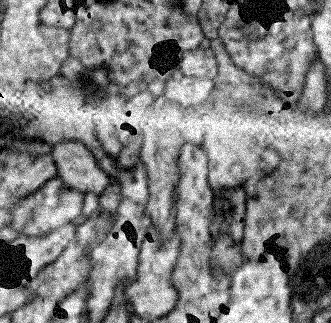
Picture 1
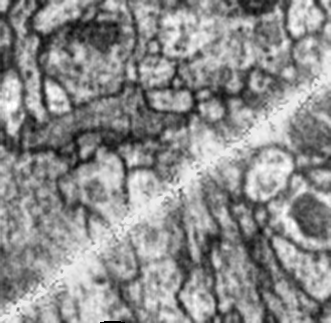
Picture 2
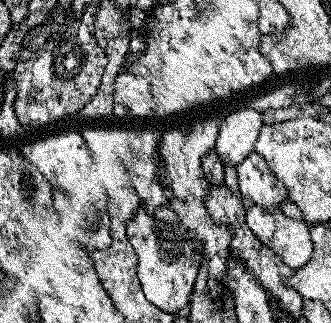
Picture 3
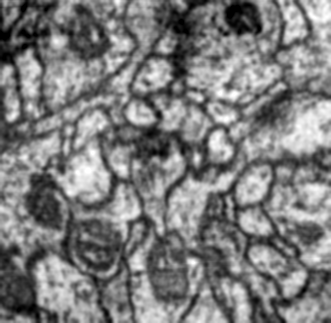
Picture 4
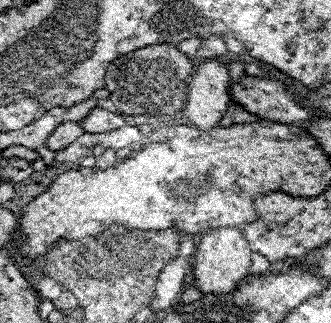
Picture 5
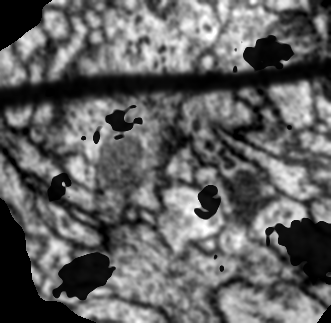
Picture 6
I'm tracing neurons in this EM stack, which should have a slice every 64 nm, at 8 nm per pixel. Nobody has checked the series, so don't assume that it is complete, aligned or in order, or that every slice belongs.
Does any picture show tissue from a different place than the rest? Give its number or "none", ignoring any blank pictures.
5

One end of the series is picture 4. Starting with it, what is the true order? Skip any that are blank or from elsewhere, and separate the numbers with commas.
4, 3, 1, 2, 6

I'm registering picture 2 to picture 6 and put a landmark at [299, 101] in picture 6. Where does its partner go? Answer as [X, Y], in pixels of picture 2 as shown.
[266, 190]

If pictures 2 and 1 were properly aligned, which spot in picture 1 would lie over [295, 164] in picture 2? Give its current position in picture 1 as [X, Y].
[52, 159]

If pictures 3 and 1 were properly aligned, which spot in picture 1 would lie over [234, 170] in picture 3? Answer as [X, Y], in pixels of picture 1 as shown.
[87, 191]

